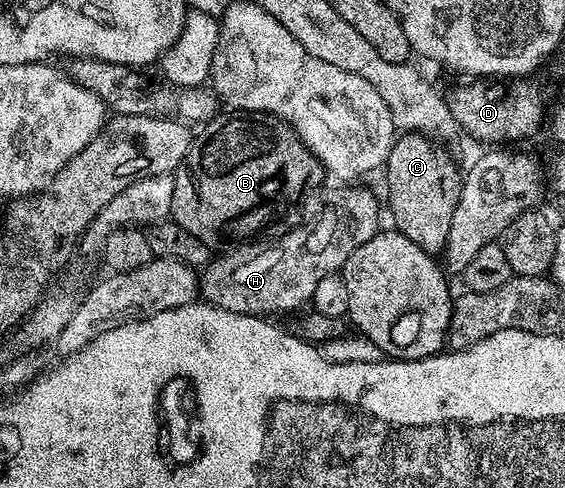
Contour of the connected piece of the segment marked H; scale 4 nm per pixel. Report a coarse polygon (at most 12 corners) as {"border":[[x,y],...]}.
{"border":[[370,189],[200,273],[207,305],[290,313],[380,232]]}

